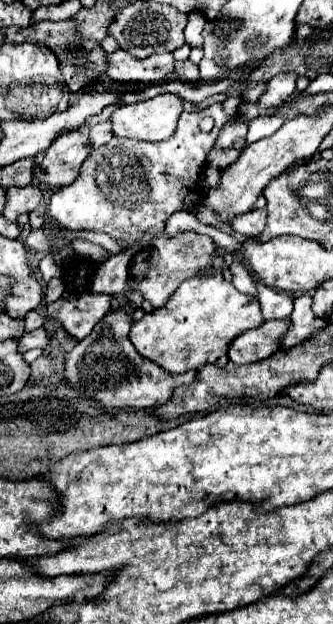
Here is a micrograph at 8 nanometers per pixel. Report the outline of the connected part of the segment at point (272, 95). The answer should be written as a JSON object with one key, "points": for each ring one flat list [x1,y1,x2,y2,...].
{"points":[[278,73,268,81,268,91,256,103,242,103,238,113,242,115,242,119,254,119,262,115,266,109,282,105,296,91,296,79,296,73]]}

